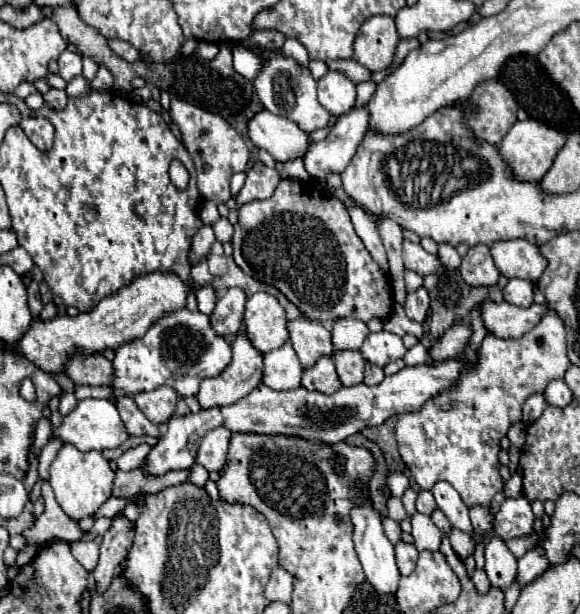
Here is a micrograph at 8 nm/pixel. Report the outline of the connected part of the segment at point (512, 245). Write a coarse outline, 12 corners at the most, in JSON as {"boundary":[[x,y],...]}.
{"boundary":[[522,238],[490,252],[506,278],[536,284],[548,266],[538,246]]}

